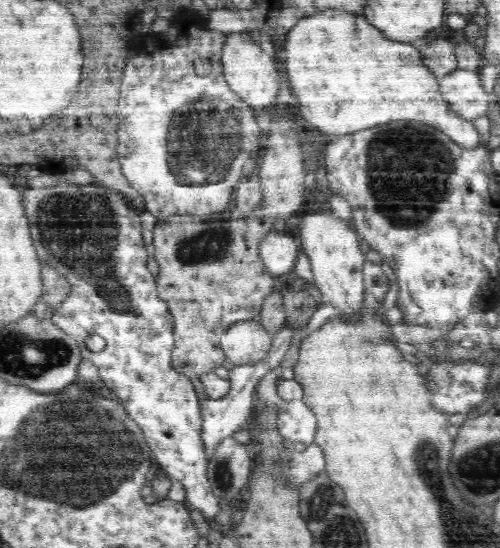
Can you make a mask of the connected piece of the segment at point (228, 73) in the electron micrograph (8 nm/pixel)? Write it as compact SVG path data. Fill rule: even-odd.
M247 32L226 34L226 41L222 47L221 64L227 84L242 101L250 105L255 115L264 113L276 102L280 76L278 76L274 58L266 54Z

